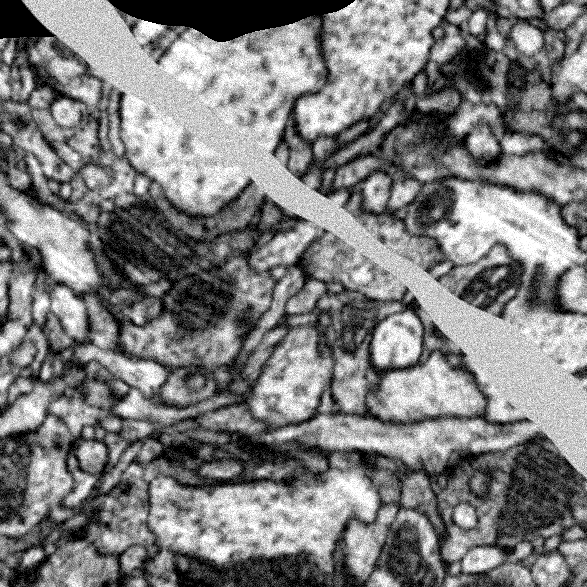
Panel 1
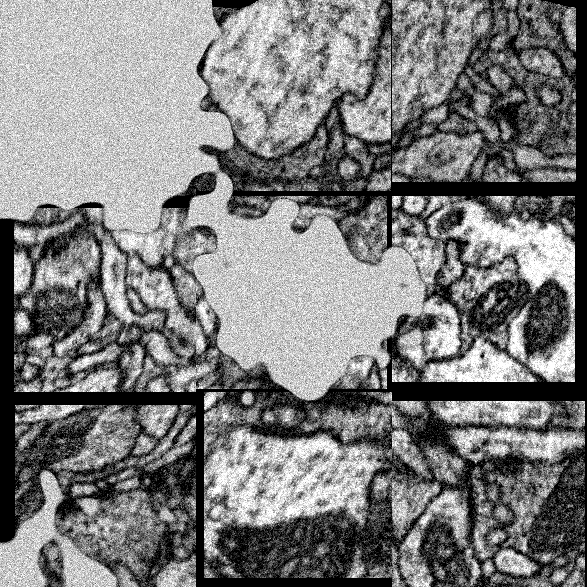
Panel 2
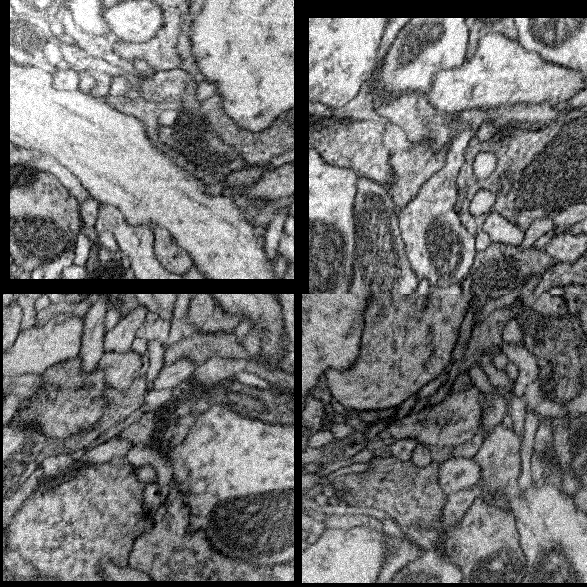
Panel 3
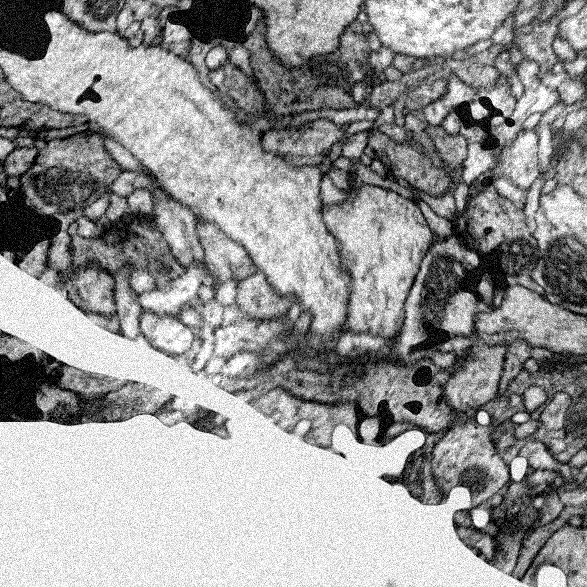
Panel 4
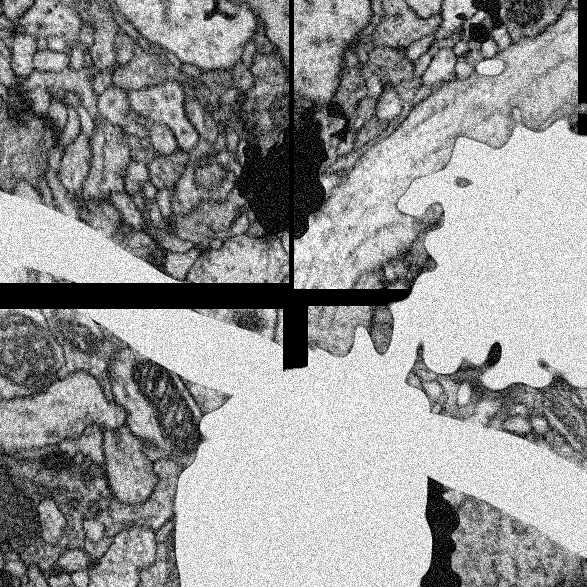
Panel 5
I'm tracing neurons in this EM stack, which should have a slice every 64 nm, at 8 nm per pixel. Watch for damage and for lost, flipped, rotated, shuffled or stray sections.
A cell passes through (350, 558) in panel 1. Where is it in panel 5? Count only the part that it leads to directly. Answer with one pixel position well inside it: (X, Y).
(129, 474)

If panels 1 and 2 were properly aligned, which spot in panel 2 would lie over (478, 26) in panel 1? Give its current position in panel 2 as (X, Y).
(497, 74)

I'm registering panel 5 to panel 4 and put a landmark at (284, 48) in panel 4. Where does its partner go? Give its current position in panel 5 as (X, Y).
(330, 96)

